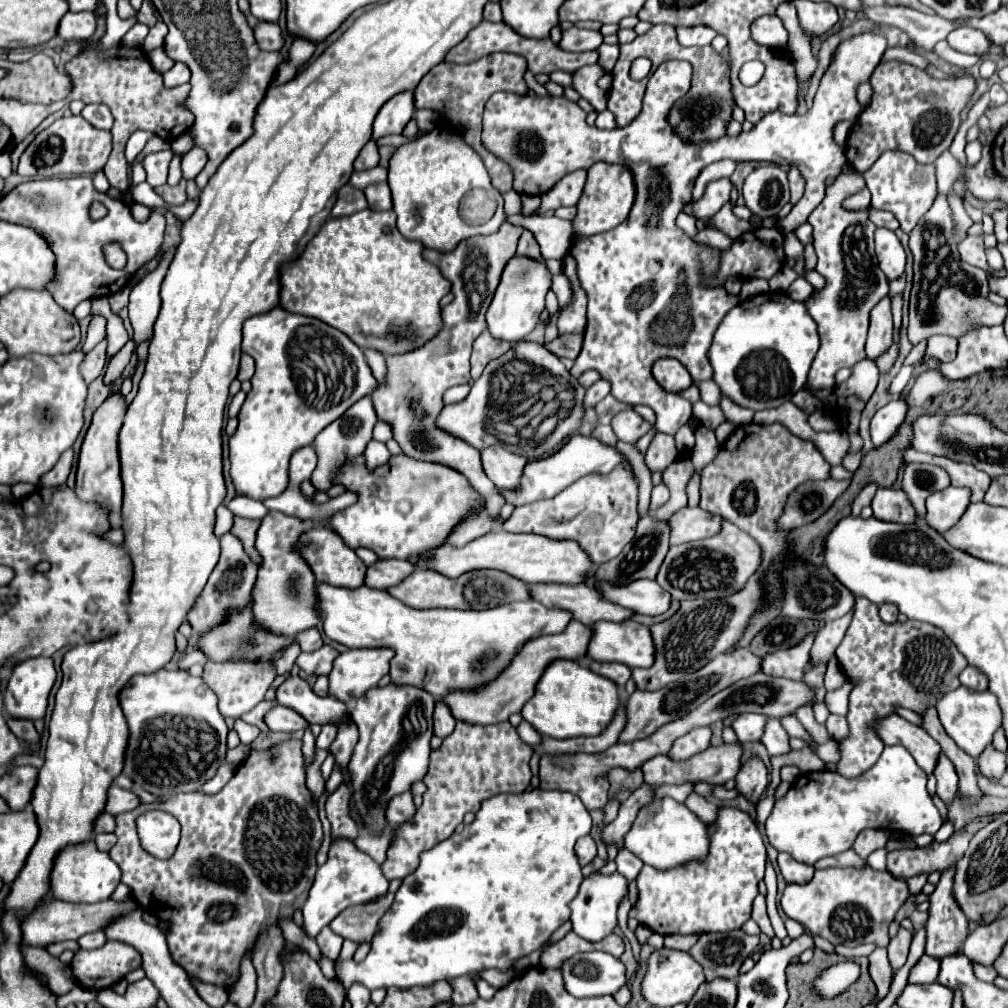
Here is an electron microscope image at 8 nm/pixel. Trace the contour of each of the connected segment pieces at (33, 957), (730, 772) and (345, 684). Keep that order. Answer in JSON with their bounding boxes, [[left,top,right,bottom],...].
[[22,946,76,996],[642,744,742,790],[328,648,394,702]]

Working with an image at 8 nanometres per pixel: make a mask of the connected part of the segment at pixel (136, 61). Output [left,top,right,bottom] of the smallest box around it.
[66,42,194,192]

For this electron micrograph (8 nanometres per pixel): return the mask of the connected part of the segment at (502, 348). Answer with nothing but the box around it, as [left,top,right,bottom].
[472,332,512,380]

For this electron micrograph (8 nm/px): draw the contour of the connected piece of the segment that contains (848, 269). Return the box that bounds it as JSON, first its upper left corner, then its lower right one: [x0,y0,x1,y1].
[804,172,888,390]

